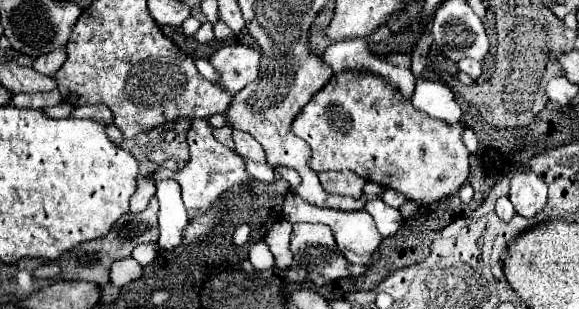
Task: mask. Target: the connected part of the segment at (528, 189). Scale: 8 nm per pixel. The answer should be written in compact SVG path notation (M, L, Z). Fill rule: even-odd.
M522 173L512 179L510 201L518 215L534 217L546 207L548 187L536 173Z

